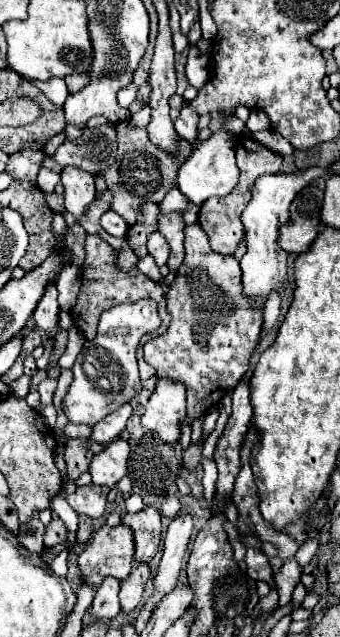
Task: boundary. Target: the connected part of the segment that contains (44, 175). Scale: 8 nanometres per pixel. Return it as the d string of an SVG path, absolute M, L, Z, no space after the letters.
M41 167L37 175L37 186L45 193L54 192L55 186L60 183L60 175L45 167Z

